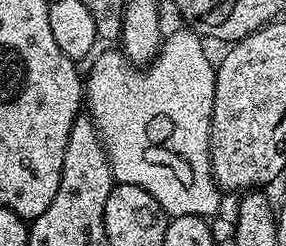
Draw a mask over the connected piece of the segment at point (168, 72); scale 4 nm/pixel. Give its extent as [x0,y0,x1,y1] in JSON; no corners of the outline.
[86,29,222,217]

